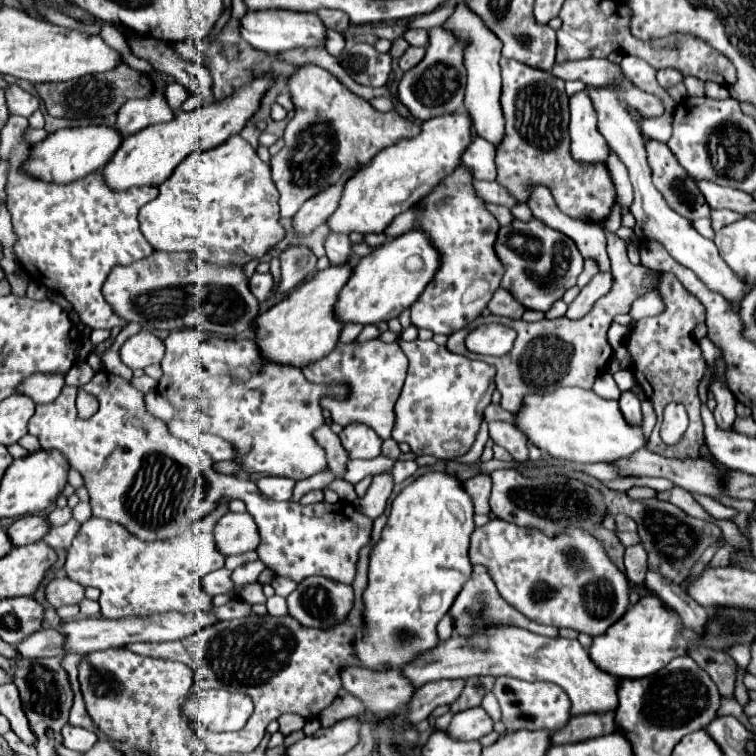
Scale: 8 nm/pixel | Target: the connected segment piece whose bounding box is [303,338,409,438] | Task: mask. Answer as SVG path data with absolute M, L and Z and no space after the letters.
M375 338L365 344L337 344L337 348L331 354L327 354L327 358L321 358L319 362L305 366L303 374L313 384L345 384L349 388L349 394L343 400L331 396L325 396L321 400L321 406L331 412L333 422L341 426L361 422L371 426L381 438L391 438L395 420L393 408L405 382L407 364L409 362L397 342L383 344L379 338Z

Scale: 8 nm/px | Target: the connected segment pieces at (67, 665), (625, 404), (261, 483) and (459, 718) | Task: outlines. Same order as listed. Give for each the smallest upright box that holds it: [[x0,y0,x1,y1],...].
[[61,654,83,674],[619,390,641,424],[257,476,295,500],[447,706,493,740]]

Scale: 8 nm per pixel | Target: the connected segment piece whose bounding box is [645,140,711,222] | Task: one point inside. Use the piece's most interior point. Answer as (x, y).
(680, 191)

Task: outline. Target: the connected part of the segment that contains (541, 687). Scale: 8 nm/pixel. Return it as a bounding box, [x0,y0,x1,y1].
[493,676,569,730]

